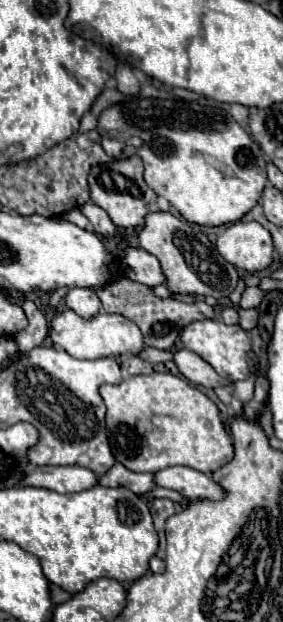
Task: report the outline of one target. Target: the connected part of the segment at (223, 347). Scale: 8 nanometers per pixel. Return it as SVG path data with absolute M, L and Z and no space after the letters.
M200 320L200 322L192 322L182 330L182 344L186 350L196 352L200 358L204 358L222 378L230 380L230 382L238 382L238 380L246 380L250 378L252 370L250 370L250 340L246 336L246 332L240 326L228 326L220 320Z

